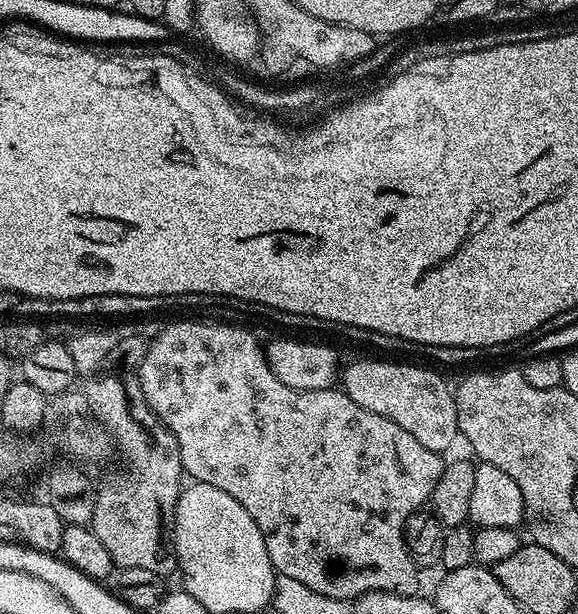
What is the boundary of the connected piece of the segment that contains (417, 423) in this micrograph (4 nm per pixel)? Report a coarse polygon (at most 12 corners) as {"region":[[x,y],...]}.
{"region":[[352,362],[342,389],[443,455],[453,387],[408,362]]}

